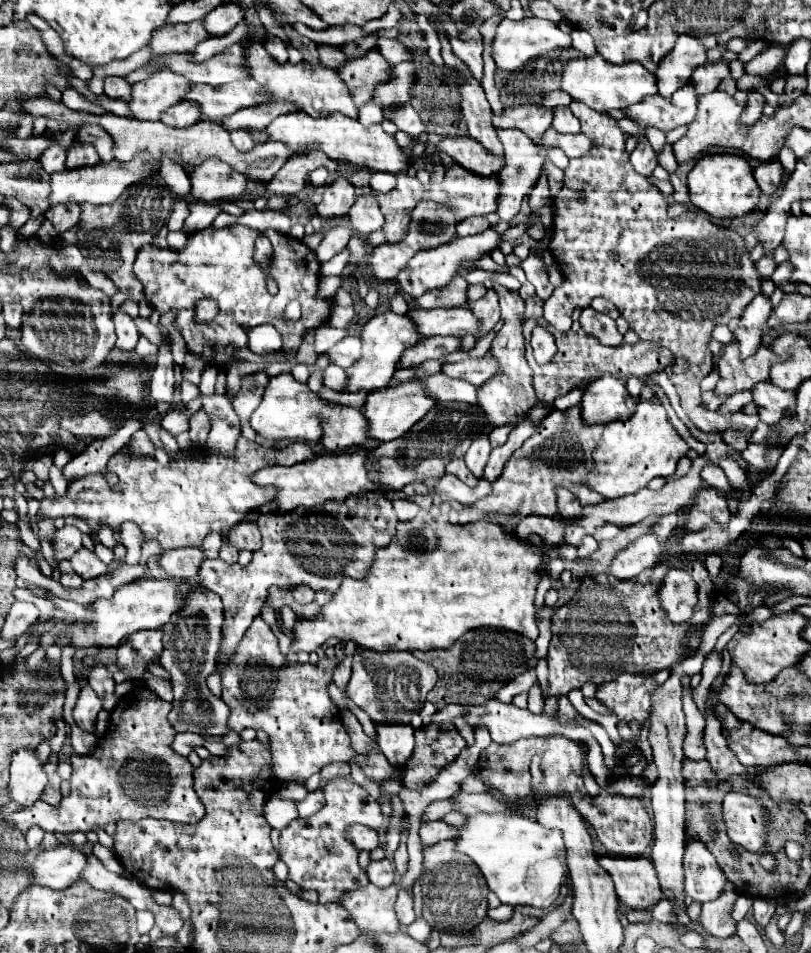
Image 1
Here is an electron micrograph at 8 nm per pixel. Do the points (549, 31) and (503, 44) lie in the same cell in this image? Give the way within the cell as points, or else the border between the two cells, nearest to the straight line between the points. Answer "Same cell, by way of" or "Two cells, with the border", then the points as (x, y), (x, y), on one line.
Same cell, by way of (525, 33)

